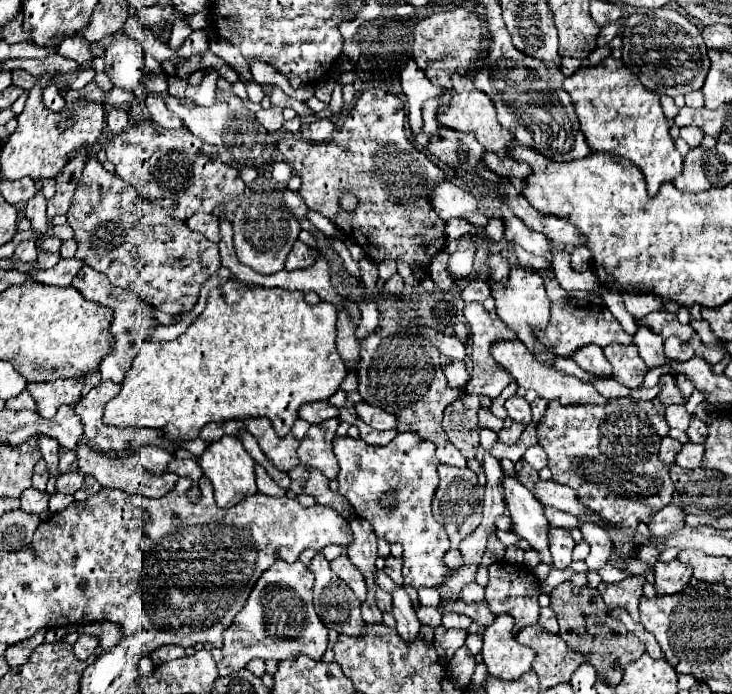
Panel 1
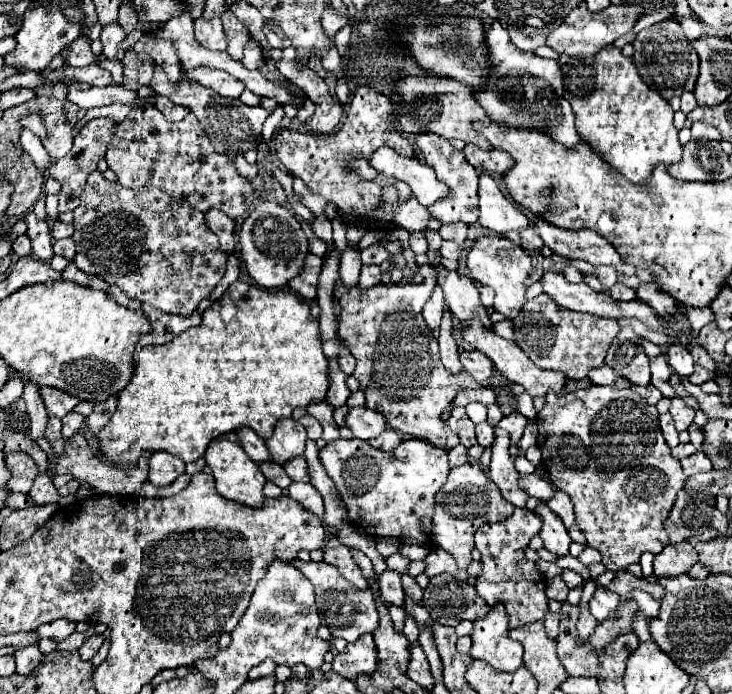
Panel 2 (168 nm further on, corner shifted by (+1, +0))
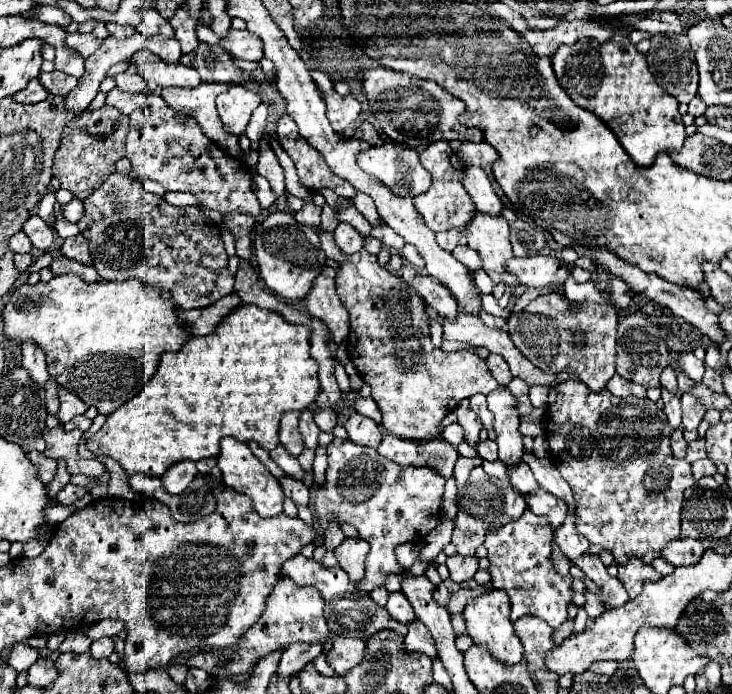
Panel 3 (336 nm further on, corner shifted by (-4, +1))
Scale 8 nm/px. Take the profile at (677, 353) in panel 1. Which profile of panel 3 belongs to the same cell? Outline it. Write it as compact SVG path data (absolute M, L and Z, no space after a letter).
M682 354L680 370L690 376L694 382L700 382L704 376L704 362L700 362L694 354Z

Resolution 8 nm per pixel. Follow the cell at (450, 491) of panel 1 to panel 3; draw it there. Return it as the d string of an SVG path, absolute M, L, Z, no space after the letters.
M478 466L478 468L474 468L470 472L468 482L460 490L460 496L458 496L458 516L454 520L452 544L458 548L458 554L472 556L476 552L476 548L482 546L484 536L486 536L488 530L496 530L496 528L502 528L508 522L518 520L524 514L526 508L528 508L526 498L520 492L516 492L514 488L502 486L498 480L490 478L482 470L482 466Z

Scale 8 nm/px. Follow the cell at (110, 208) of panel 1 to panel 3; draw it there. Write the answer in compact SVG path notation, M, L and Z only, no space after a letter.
M114 172L84 200L84 208L78 226L90 240L94 268L102 280L138 278L150 286L168 288L182 310L206 308L234 292L220 228L196 206L172 206L162 196L148 194L142 182Z

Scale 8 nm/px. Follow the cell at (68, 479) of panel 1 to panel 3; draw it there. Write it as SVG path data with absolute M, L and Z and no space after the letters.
M68 484L66 488L62 488L58 494L56 494L56 502L62 504L62 506L72 506L74 502L78 502L80 498L84 498L86 490L82 486L74 486L74 484Z

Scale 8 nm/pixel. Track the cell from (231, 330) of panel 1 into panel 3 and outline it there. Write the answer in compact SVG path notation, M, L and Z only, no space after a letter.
M242 304L240 308L236 308L218 328L214 334L210 336L192 336L186 346L180 350L180 352L168 352L160 358L160 366L158 366L158 372L154 374L154 378L146 384L146 388L134 396L132 400L128 400L126 404L122 404L116 412L112 412L106 420L106 424L92 436L88 438L86 442L86 448L96 454L96 456L110 456L114 458L124 470L128 476L134 476L134 474L144 474L144 476L156 476L160 478L172 464L176 462L182 462L182 460L192 460L192 462L198 462L202 458L216 458L220 454L220 440L226 438L226 436L232 436L232 438L238 438L242 442L250 442L254 440L260 448L264 450L272 450L280 444L278 440L278 426L280 426L280 418L284 412L288 410L306 410L316 398L318 398L318 392L320 392L320 384L318 384L318 364L314 364L314 360L310 360L310 330L306 326L292 326L288 324L286 320L282 320L282 316L278 316L276 312L270 312L270 310L264 310L264 308L258 308L258 306L252 306L252 304Z

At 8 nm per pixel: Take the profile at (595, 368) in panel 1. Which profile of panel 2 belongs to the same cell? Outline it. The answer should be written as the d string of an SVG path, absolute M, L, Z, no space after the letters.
M601 365L601 367L593 367L589 371L589 379L595 385L609 385L609 387L629 387L631 383L625 381L625 377L617 375L609 365Z

